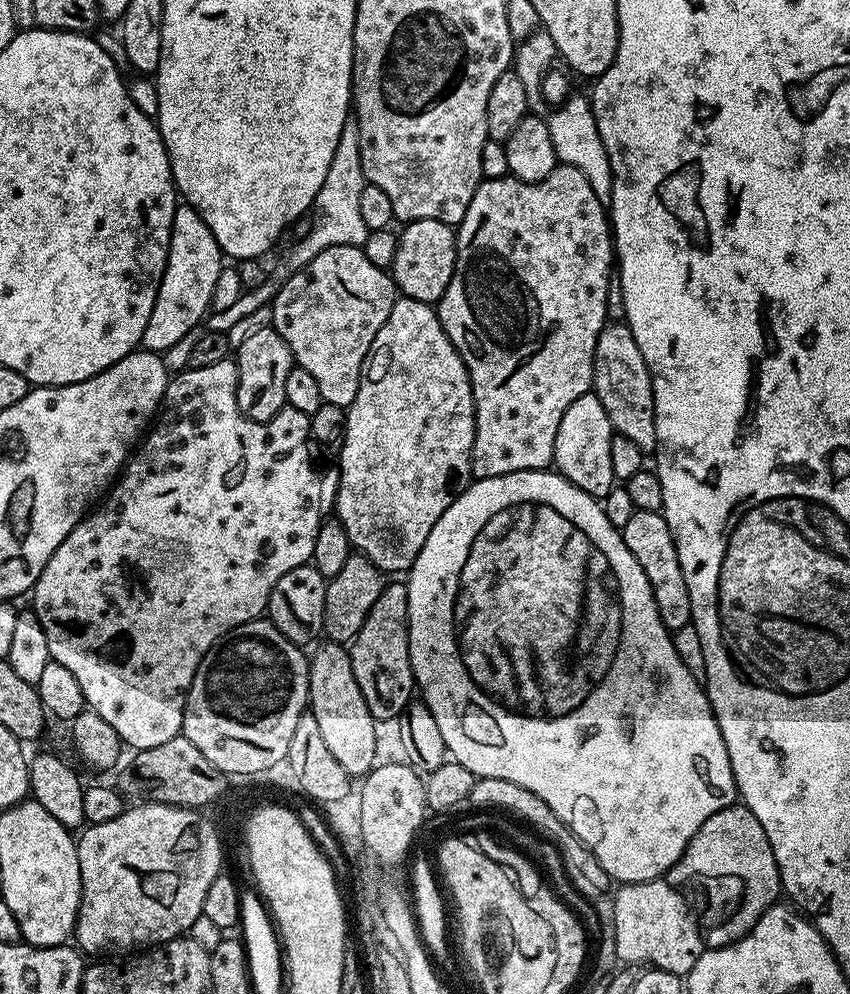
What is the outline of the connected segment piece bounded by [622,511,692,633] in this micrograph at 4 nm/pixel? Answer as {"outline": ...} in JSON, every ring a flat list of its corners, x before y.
{"outline":[[635,511,622,529,622,535,630,554,638,558,638,566,646,574,652,587,658,614,669,632,673,633,686,626,692,619,690,610,690,590,686,590,686,578,682,578,682,566,678,562,678,550,670,534,670,526,660,512]]}

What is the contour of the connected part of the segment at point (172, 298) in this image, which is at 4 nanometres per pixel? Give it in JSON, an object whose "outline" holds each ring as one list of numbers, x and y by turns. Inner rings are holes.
{"outline":[[177,207,170,234,168,261,158,286,158,298,154,302,154,310,150,310,150,322,146,322,146,330,140,339,143,351,162,354,174,346,178,338,186,338,186,334,201,327,200,319,209,315,221,267,222,253,210,226,202,222,193,208]]}

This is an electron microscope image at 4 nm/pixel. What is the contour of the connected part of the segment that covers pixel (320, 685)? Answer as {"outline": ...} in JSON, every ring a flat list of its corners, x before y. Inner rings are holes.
{"outline":[[336,642,325,645,317,650,316,657,311,657,308,665,308,708,318,722,318,731,322,733,330,754,338,758,342,770,353,778,363,778,372,771,377,759,378,724,366,706,366,698,362,698,362,690,358,690,349,649]]}

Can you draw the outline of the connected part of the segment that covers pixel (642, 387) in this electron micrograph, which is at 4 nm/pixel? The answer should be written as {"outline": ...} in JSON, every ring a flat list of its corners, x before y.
{"outline":[[605,323,596,343,592,367,594,395,598,398,598,402,602,402,615,435,630,438,630,442,635,442,644,453,652,454,658,448,652,376,642,358,642,350,638,350,638,342,634,342,627,323,612,323]]}

